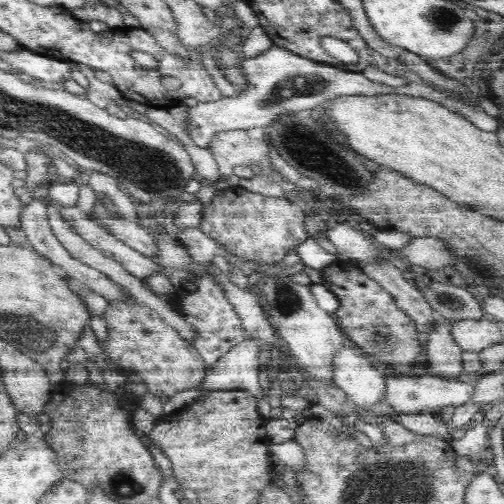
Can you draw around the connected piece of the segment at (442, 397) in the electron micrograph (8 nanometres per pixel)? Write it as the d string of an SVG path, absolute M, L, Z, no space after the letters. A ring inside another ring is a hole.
M413 372L408 375L393 374L384 376L386 382L385 403L391 409L408 412L408 414L432 413L447 406L466 405L474 395L478 375L459 379L446 379L438 376L424 376Z

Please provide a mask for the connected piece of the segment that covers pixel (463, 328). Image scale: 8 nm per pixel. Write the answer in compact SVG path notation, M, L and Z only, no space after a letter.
M490 317L480 320L458 320L452 323L451 336L462 351L480 353L490 346L503 344L502 334Z

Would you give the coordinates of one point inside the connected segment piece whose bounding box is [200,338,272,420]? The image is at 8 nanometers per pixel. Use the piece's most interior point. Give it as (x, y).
(239, 368)

